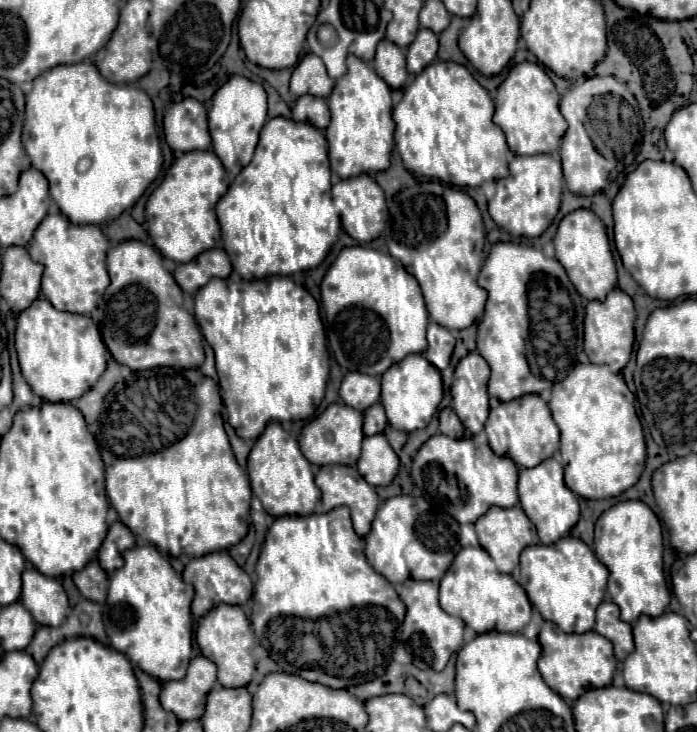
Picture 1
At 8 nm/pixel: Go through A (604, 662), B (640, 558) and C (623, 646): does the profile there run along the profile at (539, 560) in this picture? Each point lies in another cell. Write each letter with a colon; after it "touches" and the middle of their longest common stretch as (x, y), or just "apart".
A: touches (567, 631)
B: touches (605, 566)
C: touches (595, 613)

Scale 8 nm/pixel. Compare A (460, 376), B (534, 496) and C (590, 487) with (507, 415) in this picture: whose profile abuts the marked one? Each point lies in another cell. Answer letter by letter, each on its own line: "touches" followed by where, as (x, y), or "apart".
A: touches (486, 418)
B: touches (537, 463)
C: touches (555, 424)

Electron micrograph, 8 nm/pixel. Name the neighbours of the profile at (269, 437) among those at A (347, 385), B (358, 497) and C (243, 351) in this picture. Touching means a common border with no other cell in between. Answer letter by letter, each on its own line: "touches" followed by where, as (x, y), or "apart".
A: apart
B: touches (317, 488)
C: touches (265, 425)

